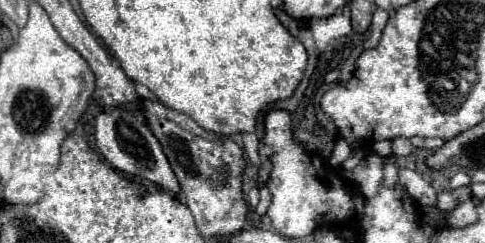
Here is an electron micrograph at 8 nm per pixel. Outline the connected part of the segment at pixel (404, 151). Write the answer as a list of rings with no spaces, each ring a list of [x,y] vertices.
[[[396,137],[392,141],[392,153],[394,155],[408,155],[412,151],[412,143],[406,137]]]

